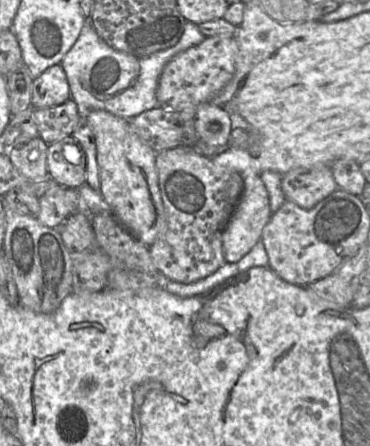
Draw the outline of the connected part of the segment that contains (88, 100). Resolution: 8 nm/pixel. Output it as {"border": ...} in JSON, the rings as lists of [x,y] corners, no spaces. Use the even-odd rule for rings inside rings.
{"border":[[[188,21],[175,46],[146,57],[136,57],[109,46],[97,35],[91,23],[86,22],[77,41],[66,53],[60,65],[68,80],[71,99],[80,108],[80,116],[92,110],[104,110],[132,120],[141,113],[159,106],[156,92],[165,65],[177,54],[200,44],[205,38],[198,25]]]}

